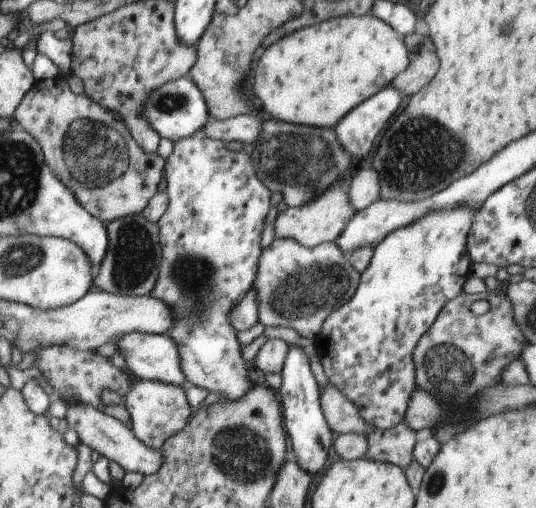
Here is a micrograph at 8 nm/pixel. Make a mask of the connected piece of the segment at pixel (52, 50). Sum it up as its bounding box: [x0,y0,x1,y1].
[36,25,73,77]

